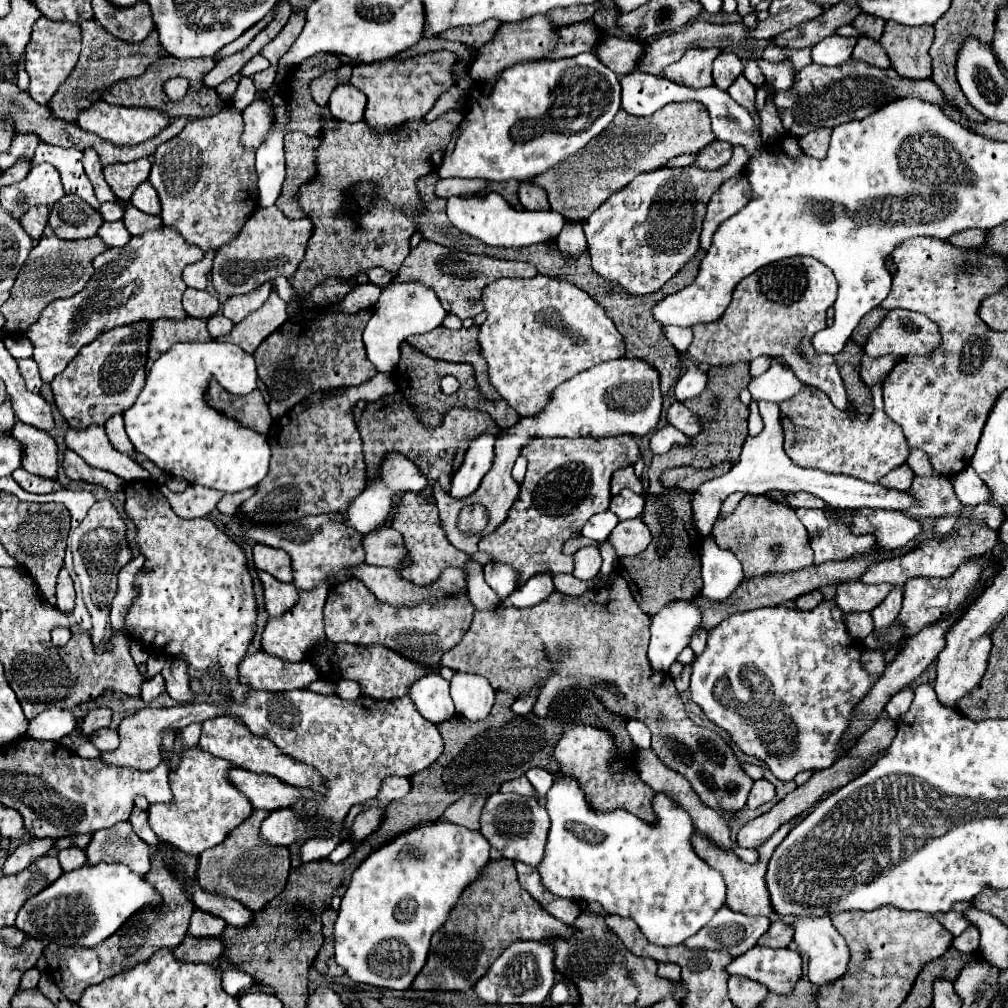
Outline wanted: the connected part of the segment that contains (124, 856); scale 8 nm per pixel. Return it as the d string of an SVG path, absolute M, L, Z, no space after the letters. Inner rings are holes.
M128 821L96 831L86 849L86 855L88 863L124 863L140 875L150 871L150 845L134 833Z

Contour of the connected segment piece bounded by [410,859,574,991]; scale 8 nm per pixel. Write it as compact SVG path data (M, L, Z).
M510 859L488 861L478 879L470 883L448 921L432 935L426 965L412 981L414 991L470 991L482 979L488 967L514 941L542 941L546 937L570 937L572 927L554 919L540 903L520 887L514 863Z

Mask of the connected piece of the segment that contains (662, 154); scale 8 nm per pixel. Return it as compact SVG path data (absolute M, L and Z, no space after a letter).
M698 101L670 103L648 117L626 115L624 109L616 113L612 123L584 145L576 155L568 157L564 163L544 171L530 179L546 191L550 209L558 211L568 221L586 221L594 209L598 209L614 191L626 187L636 175L660 169L678 155L694 155L714 141L710 129L710 117L704 105Z

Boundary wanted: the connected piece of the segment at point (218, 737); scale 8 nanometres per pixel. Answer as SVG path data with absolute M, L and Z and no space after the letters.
M216 717L216 719L204 721L204 729L202 729L202 737L200 737L198 745L200 745L200 749L204 749L204 751L208 751L208 753L212 753L220 759L230 761L236 767L242 767L242 769L248 769L248 771L254 771L254 773L272 775L286 785L306 787L306 789L312 789L316 793L326 791L324 777L314 767L310 767L306 763L298 763L296 759L284 755L270 739L264 739L260 735L252 735L250 729L244 723L240 723L232 717Z

